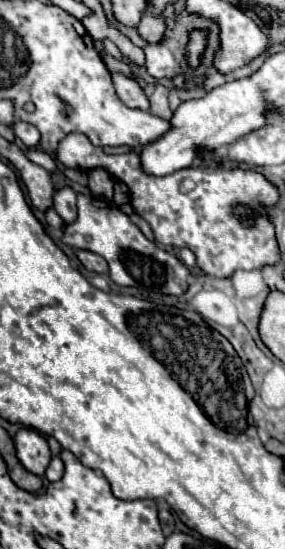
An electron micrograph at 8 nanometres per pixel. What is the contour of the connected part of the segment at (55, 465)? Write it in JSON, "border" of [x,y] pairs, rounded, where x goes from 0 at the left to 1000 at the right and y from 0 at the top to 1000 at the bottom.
{"border":[[[196,831],[196,834],[182,834],[182,842],[175,842],[175,849],[168,849],[161,871],[168,871],[175,878],[196,878],[196,874],[211,874],[218,867],[225,867],[225,842]]]}

